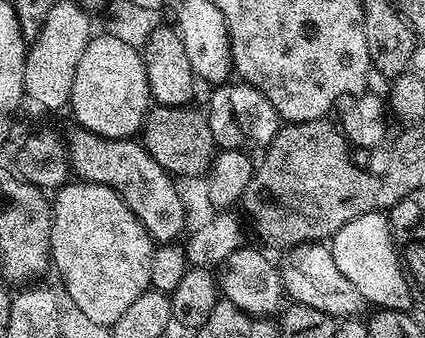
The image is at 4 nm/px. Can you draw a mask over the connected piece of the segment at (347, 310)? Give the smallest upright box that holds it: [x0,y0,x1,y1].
[279,242,365,318]

